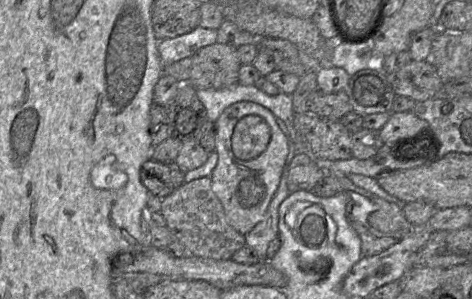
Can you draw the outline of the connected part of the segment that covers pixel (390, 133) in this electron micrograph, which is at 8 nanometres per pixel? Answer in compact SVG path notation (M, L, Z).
M412 111L391 112L388 121L378 133L383 143L388 146L403 139L420 137L429 137L434 141L429 124L417 117Z

